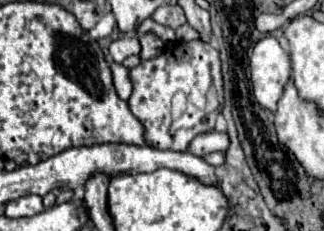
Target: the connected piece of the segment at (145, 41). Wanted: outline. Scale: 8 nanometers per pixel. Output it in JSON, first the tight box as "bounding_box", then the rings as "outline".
{"bounding_box":[140,33,164,59],"outline":[[[154,33],[142,35],[142,37],[140,37],[140,45],[142,45],[142,51],[140,51],[140,57],[142,57],[142,59],[156,57],[156,55],[162,51],[162,47],[164,47],[164,43],[162,43]]]}

